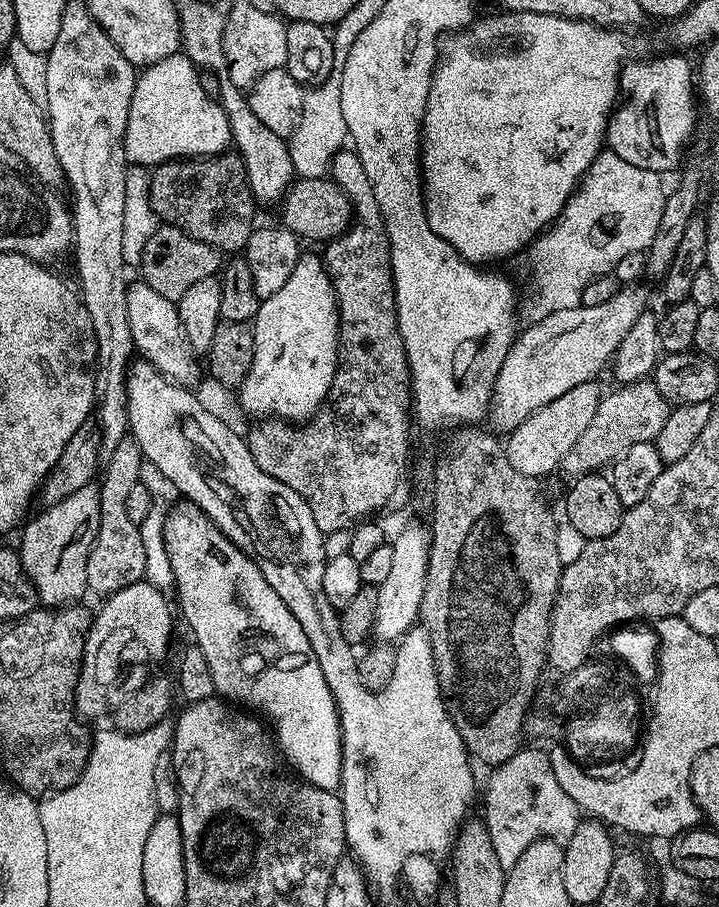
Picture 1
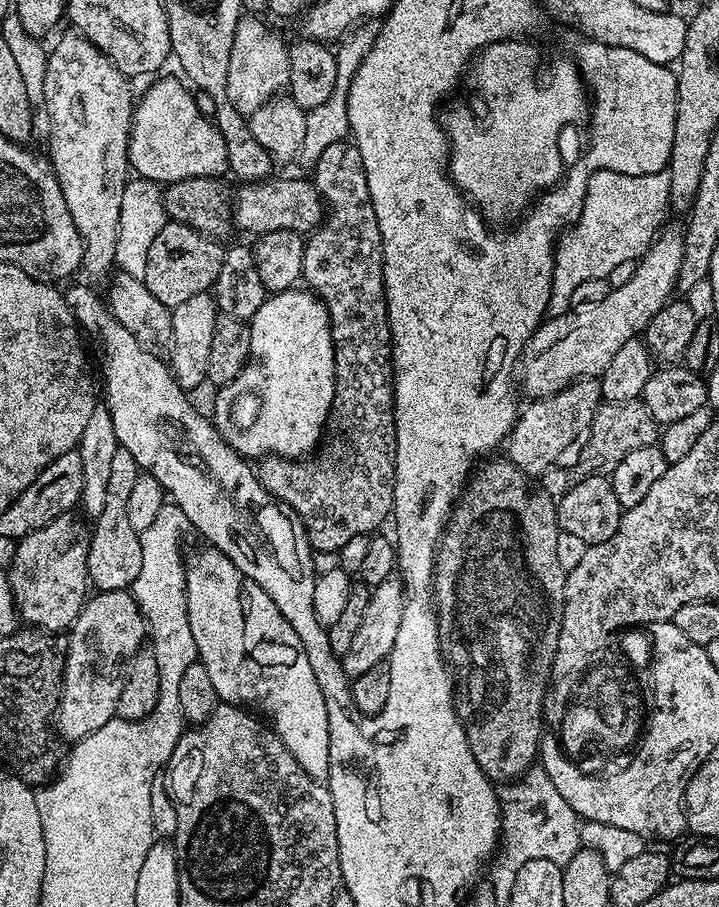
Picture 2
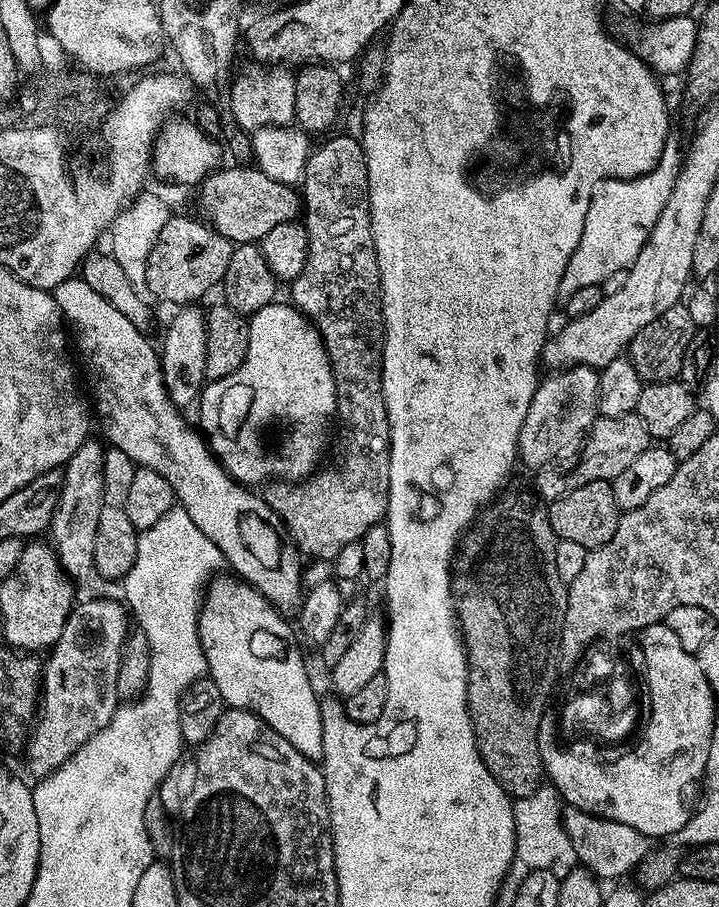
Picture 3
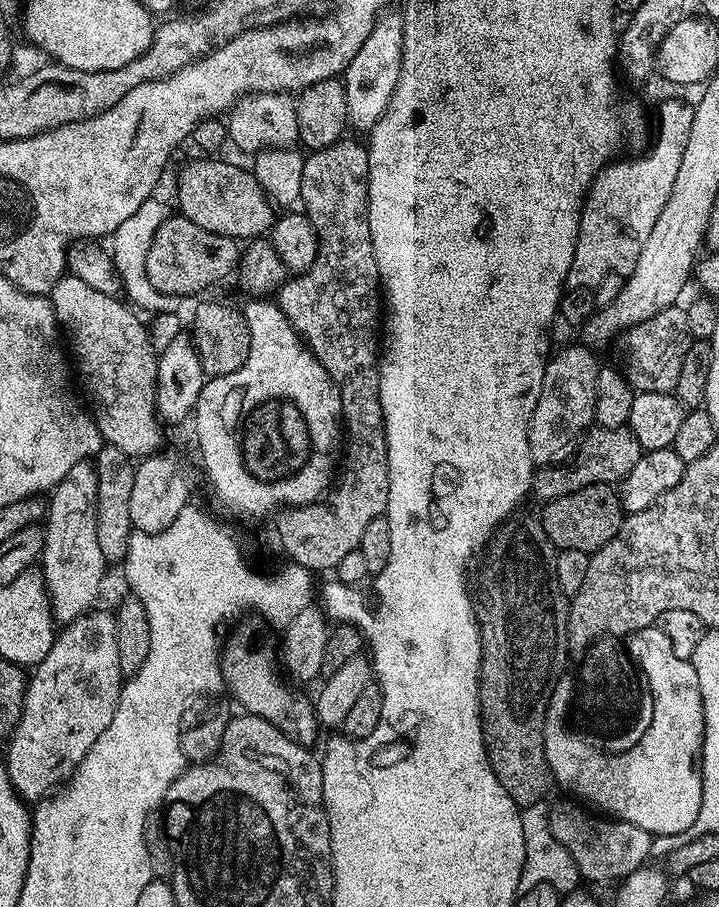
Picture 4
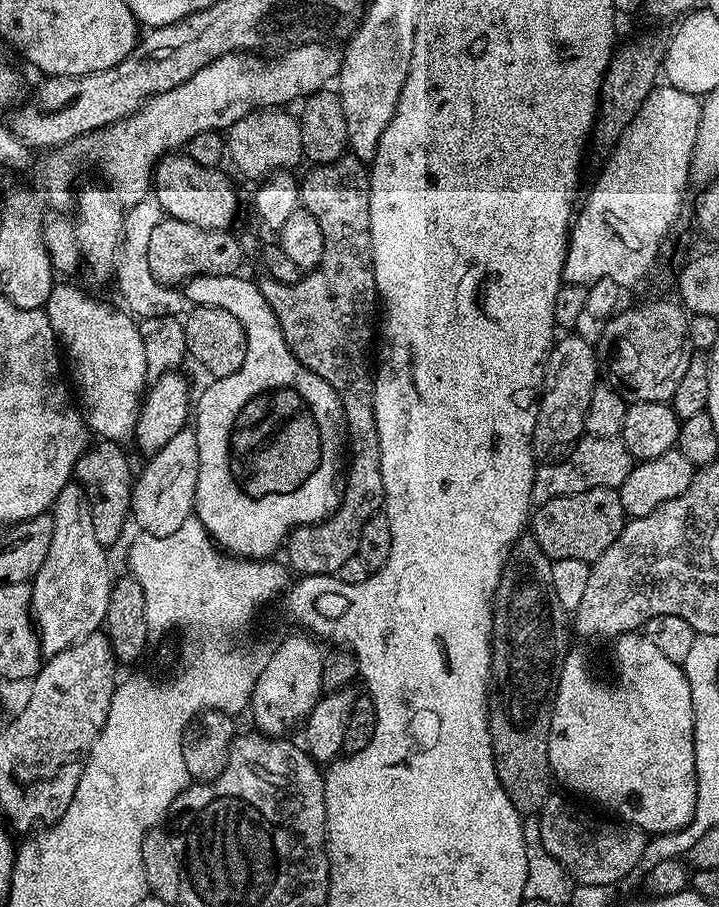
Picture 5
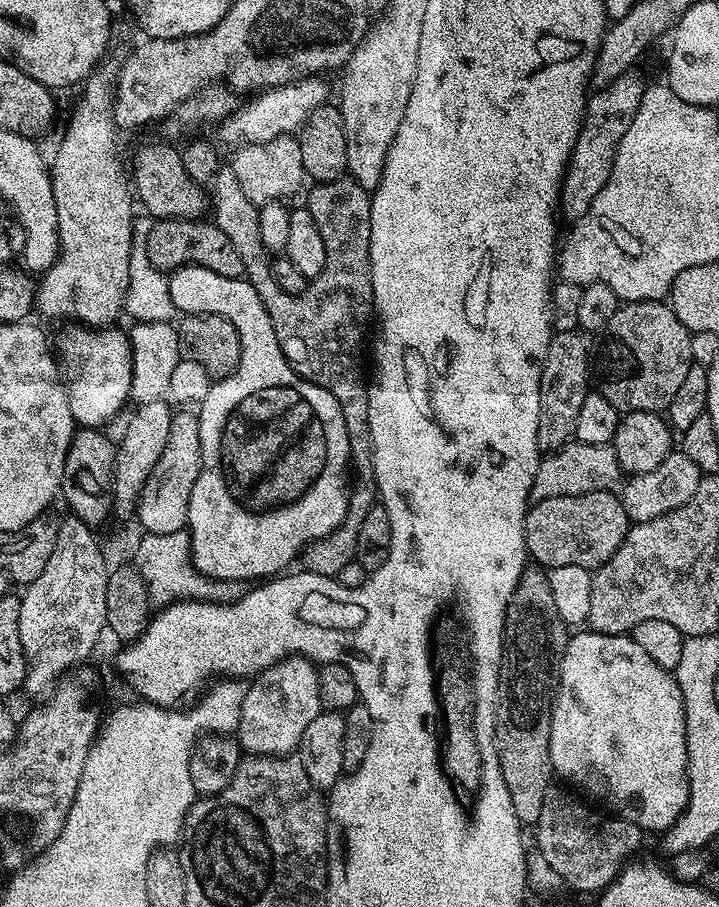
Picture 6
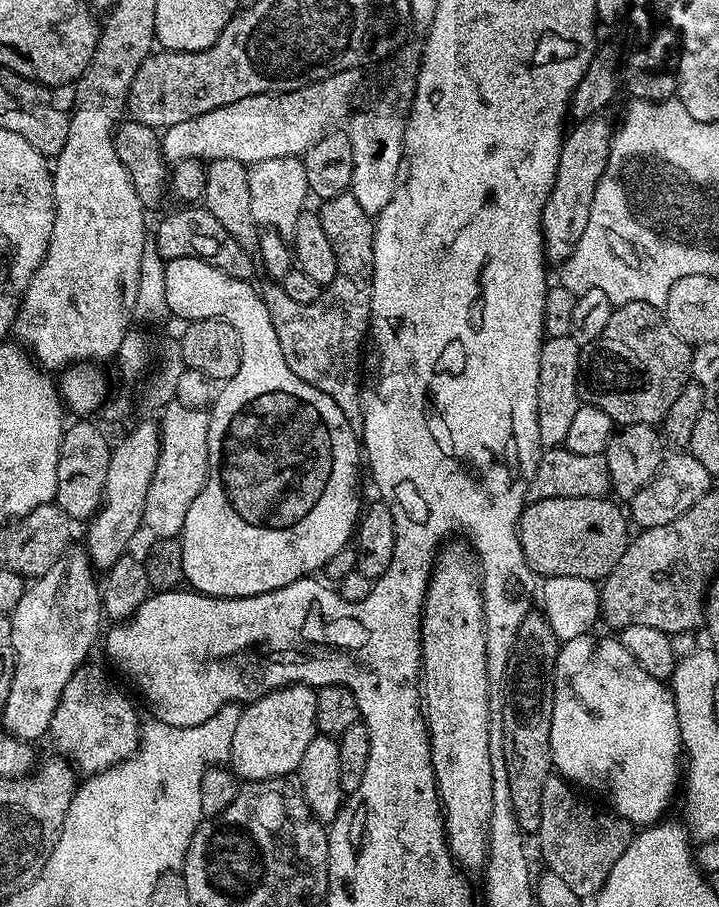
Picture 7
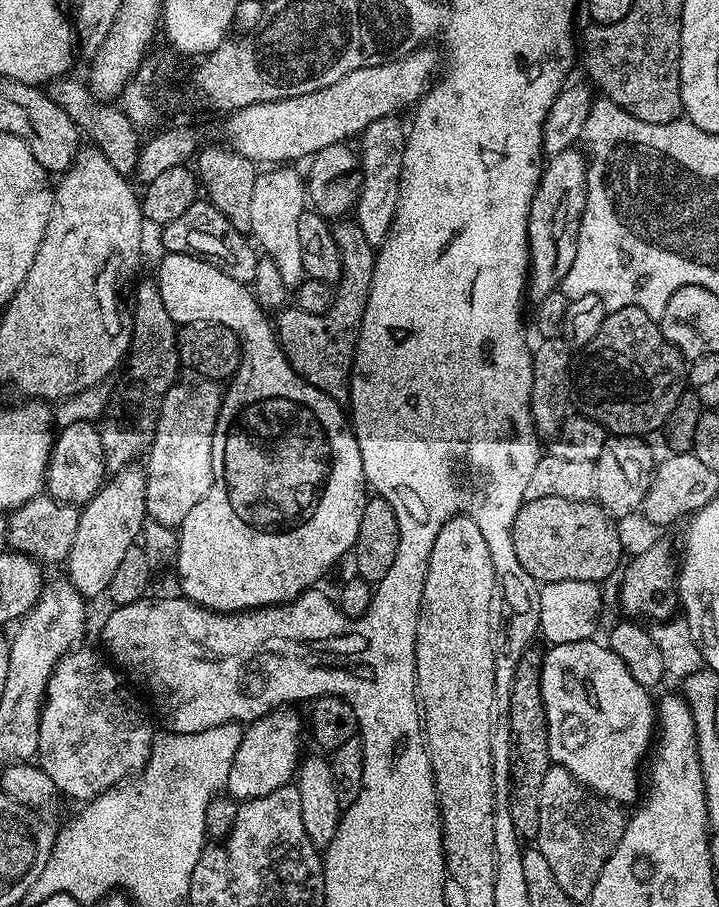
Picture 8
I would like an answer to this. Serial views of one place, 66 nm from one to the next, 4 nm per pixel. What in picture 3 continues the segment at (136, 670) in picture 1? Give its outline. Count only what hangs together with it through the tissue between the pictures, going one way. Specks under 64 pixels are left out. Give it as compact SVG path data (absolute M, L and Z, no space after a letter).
M116 600L77 603L68 615L58 642L52 645L48 660L43 663L42 707L26 741L28 772L32 778L43 778L58 770L116 712L118 666L130 631L130 613Z

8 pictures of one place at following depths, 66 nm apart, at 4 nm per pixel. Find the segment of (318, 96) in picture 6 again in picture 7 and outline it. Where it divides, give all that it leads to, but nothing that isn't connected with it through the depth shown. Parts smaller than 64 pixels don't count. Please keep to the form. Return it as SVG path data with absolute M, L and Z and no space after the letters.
M356 70L339 72L330 78L322 78L322 82L302 86L293 92L267 92L250 98L238 98L238 102L215 108L198 118L186 118L186 122L178 122L174 126L163 129L160 136L160 150L164 153L165 161L168 162L184 159L204 162L237 160L245 166L266 162L270 158L303 157L304 152L310 150L310 146L314 146L314 142L321 140L327 132L333 131L332 120L347 121L354 108L352 99L360 88L360 74Z

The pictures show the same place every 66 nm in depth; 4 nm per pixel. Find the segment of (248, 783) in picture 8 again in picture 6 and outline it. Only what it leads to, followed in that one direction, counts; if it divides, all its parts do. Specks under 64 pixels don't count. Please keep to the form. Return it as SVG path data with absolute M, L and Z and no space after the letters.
M293 654L267 668L251 681L243 699L236 740L240 748L249 755L262 758L291 755L299 747L306 727L322 711L317 667L304 656Z

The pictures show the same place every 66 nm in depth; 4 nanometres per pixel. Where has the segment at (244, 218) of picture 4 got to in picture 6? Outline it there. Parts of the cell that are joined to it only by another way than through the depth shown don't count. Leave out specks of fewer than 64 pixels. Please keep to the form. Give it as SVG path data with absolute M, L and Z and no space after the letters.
M172 144L142 145L132 156L130 180L139 203L140 200L144 203L145 210L149 212L147 215L152 218L200 218L205 215L210 204L205 189L193 181L183 168L181 149Z

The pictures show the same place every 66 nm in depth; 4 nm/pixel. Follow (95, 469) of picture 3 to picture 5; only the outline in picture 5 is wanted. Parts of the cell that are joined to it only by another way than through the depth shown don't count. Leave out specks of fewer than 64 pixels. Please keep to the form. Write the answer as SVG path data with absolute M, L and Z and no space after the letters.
M69 482L64 489L58 494L58 498L52 503L50 515L54 522L54 536L50 538L50 554L46 554L46 562L42 562L42 566L38 570L38 574L33 576L30 583L32 586L32 618L36 625L36 635L40 637L40 651L45 657L57 656L62 650L66 650L71 644L77 644L80 640L85 640L87 636L91 636L93 632L101 631L104 619L106 618L106 610L110 606L110 590L112 589L112 581L114 579L114 571L108 565L108 556L106 553L106 545L98 542L98 537L94 534L94 522L90 522L90 506L88 505L88 497L79 483Z

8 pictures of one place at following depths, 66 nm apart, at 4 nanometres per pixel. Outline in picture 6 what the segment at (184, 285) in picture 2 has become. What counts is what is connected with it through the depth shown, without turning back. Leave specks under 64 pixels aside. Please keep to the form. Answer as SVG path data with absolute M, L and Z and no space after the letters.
M204 218L157 219L149 227L146 250L150 254L150 262L161 270L175 270L193 264L214 270L214 274L222 274L222 278L241 278L244 274L242 258L238 258L238 250L234 250L230 238L218 230L215 222Z

